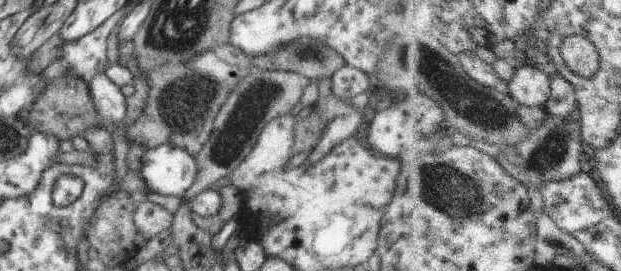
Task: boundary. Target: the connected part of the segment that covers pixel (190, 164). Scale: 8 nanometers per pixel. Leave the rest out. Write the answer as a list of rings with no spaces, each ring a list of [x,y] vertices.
[[[177,145],[147,148],[140,159],[139,174],[147,190],[164,196],[182,196],[192,186],[197,172],[195,157]]]

